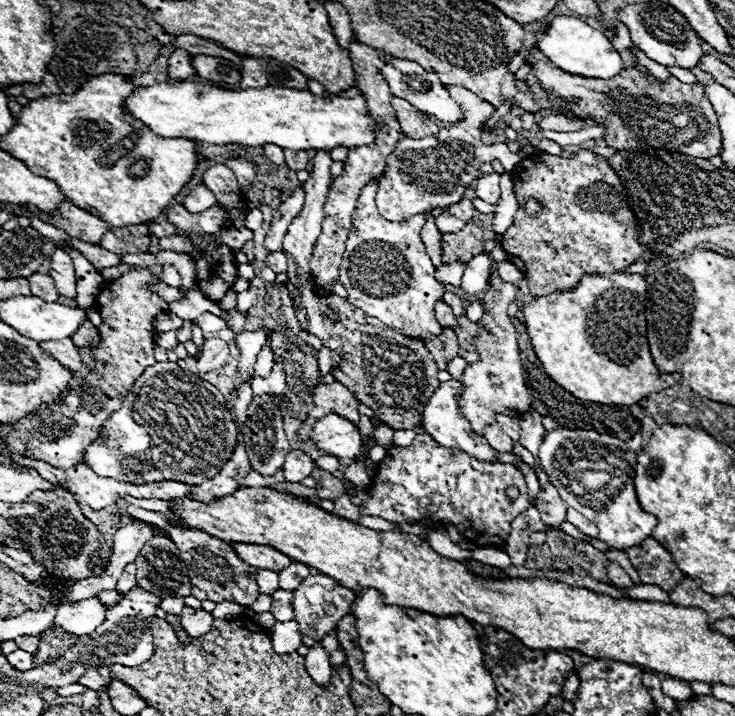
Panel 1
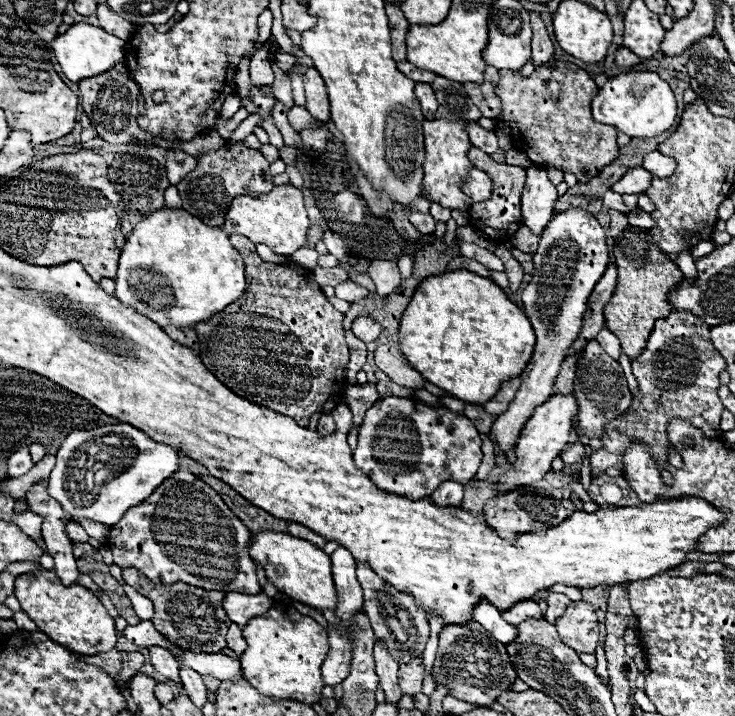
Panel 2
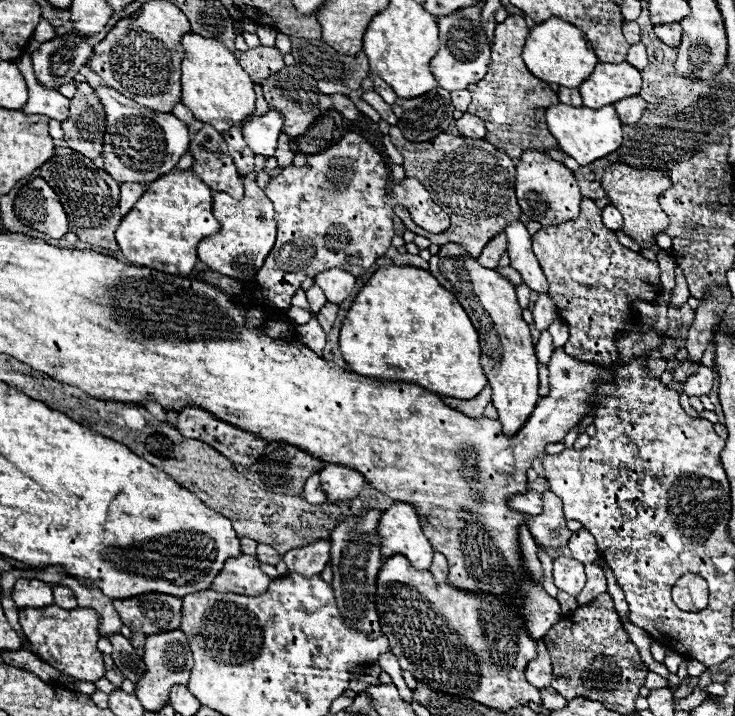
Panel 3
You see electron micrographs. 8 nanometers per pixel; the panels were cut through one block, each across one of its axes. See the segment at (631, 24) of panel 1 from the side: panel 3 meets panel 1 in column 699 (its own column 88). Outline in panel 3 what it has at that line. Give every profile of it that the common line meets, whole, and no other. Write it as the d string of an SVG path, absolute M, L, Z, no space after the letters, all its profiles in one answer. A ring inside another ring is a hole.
M78 32L56 34L52 40L40 44L40 48L32 52L32 62L34 62L36 78L38 78L40 84L44 84L48 88L58 88L62 84L68 84L68 82L72 82L74 74L80 72L80 68L88 64L92 54L94 54L94 48L90 46L88 36L82 36Z

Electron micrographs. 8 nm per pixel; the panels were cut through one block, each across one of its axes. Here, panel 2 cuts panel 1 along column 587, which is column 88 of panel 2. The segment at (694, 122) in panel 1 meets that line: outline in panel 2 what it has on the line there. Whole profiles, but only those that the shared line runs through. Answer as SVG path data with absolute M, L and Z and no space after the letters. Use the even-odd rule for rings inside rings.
M108 70L104 74L98 74L94 78L80 80L80 92L82 92L82 108L86 116L92 120L92 126L96 128L98 136L104 138L110 144L130 144L134 140L146 140L156 138L154 134L144 134L136 126L138 116L138 86L132 78L126 74L120 74L116 70Z

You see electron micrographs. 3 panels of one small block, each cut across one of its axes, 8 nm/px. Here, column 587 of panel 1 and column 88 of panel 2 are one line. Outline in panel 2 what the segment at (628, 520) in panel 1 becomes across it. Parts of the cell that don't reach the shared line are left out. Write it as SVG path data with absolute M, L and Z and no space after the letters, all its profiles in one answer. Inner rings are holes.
M128 422L106 424L94 430L76 430L68 434L68 438L64 440L64 444L56 454L56 466L50 474L48 492L64 506L64 512L72 520L90 518L100 524L112 526L122 518L124 510L144 502L144 498L148 498L156 490L156 486L160 486L160 482L170 478L178 470L178 460L180 454L176 448L154 442L152 438L148 438L144 432L140 432Z

